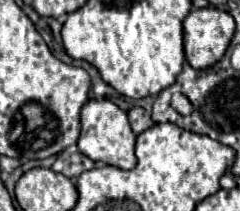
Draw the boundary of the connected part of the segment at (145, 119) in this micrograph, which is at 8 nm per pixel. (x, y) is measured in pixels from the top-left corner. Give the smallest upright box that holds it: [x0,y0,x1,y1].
[128,106,154,134]

